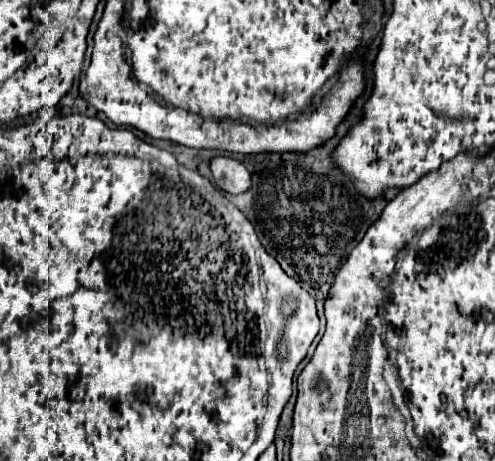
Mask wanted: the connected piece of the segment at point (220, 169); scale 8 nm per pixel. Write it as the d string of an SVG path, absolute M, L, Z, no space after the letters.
M218 156L210 164L214 182L220 190L228 194L244 194L244 190L250 190L250 172L234 158Z

